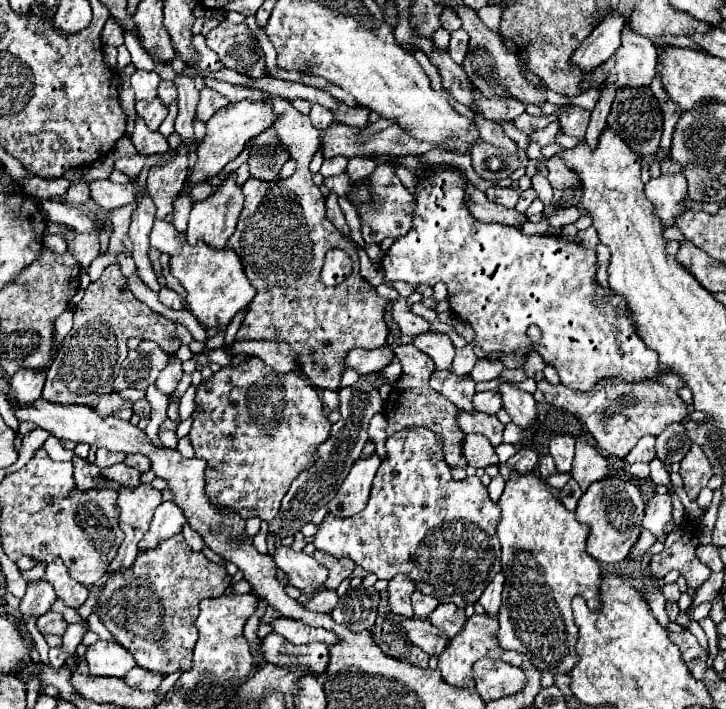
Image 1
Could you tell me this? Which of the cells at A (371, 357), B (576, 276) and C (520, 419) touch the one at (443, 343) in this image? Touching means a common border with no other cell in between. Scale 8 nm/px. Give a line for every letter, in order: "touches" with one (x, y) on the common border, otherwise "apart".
A: apart
B: touches (452, 360)
C: apart

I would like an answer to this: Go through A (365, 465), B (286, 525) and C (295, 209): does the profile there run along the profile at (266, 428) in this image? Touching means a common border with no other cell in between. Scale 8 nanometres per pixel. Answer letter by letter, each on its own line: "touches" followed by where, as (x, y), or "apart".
A: apart
B: touches (300, 472)
C: touches (310, 382)

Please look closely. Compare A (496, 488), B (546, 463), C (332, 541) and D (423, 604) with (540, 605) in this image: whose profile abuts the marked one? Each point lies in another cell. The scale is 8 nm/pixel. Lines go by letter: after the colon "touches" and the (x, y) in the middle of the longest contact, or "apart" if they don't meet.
A: touches (502, 492)
B: touches (539, 475)
C: touches (497, 536)
D: apart

